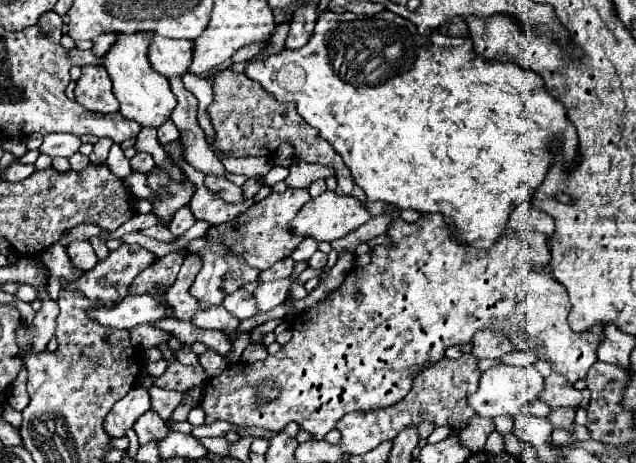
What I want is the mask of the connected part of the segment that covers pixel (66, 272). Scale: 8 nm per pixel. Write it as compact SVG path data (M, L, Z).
M58 242L54 246L50 246L50 250L46 250L42 254L42 260L44 260L46 268L52 272L48 292L53 300L58 300L62 281L73 281L84 274L84 270L76 268L70 262L70 256L66 254L66 250Z

